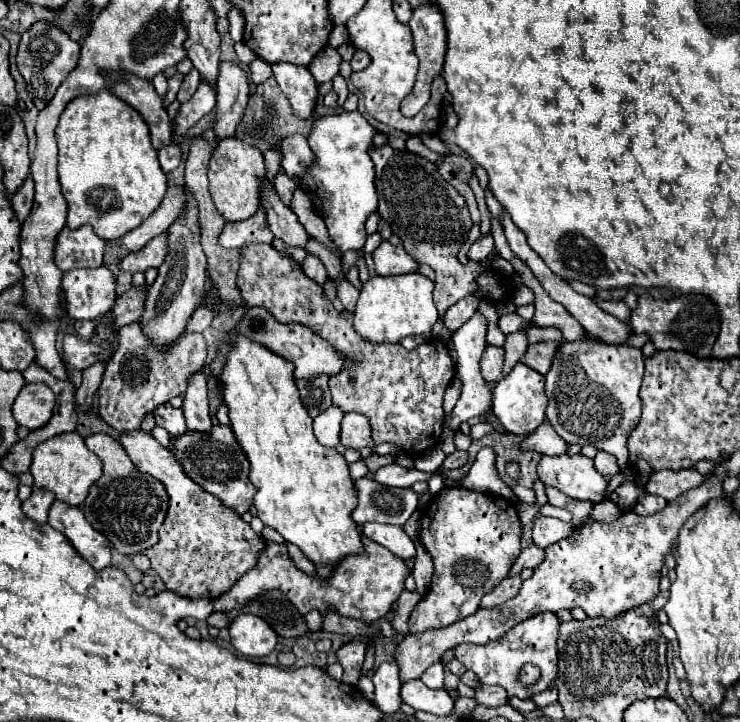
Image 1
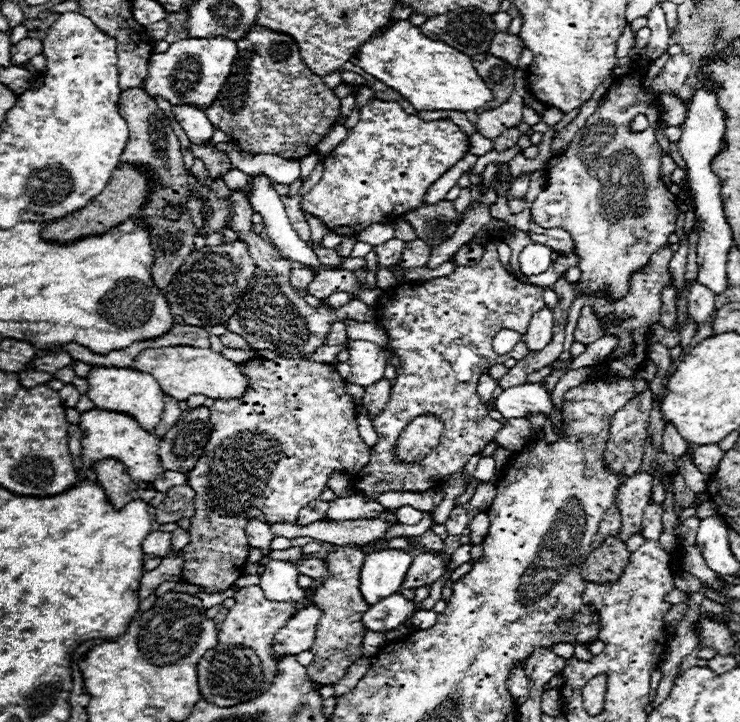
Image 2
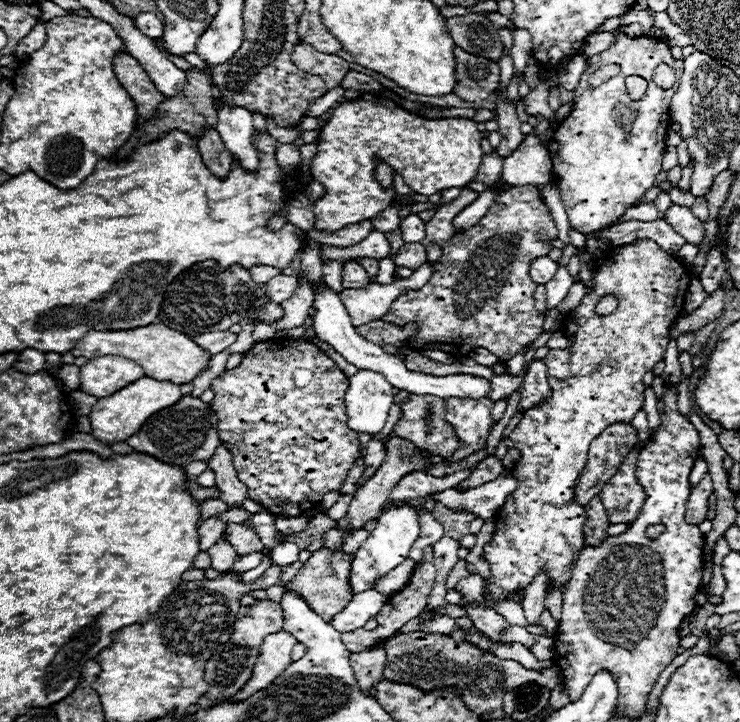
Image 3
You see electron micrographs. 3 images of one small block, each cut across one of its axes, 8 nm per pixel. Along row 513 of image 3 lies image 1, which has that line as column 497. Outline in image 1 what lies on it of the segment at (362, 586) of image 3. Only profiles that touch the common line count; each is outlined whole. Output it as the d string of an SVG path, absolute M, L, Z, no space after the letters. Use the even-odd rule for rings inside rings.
M518 362L514 366L514 370L506 378L498 380L494 386L492 410L494 410L496 418L500 420L500 424L512 434L534 432L546 418L546 406L548 406L548 396L546 396L546 388L544 388L544 376L534 372L532 368L528 368L522 362Z

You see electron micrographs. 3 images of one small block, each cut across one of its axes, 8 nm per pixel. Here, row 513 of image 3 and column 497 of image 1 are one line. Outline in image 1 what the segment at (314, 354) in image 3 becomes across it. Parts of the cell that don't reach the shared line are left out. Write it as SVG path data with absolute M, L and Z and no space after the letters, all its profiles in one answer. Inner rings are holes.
M392 146L374 148L370 156L376 166L376 190L380 198L378 214L402 240L404 250L416 262L424 262L436 272L434 304L438 312L444 314L452 304L466 296L488 296L490 304L510 302L516 286L510 284L510 278L506 274L494 268L484 268L480 262L474 260L468 260L466 264L460 262L458 252L466 244L472 220L464 198L438 174L436 166L412 152L400 152Z

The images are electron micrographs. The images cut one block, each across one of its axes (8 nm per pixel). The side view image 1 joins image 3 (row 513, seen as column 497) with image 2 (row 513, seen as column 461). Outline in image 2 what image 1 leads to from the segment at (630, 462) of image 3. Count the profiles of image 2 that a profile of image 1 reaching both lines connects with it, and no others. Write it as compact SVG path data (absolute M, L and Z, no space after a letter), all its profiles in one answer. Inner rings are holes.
M634 474L624 482L624 488L620 488L616 502L622 514L622 530L620 540L626 542L630 536L640 534L642 530L642 514L644 508L650 504L652 496L652 482L654 478L650 474Z

